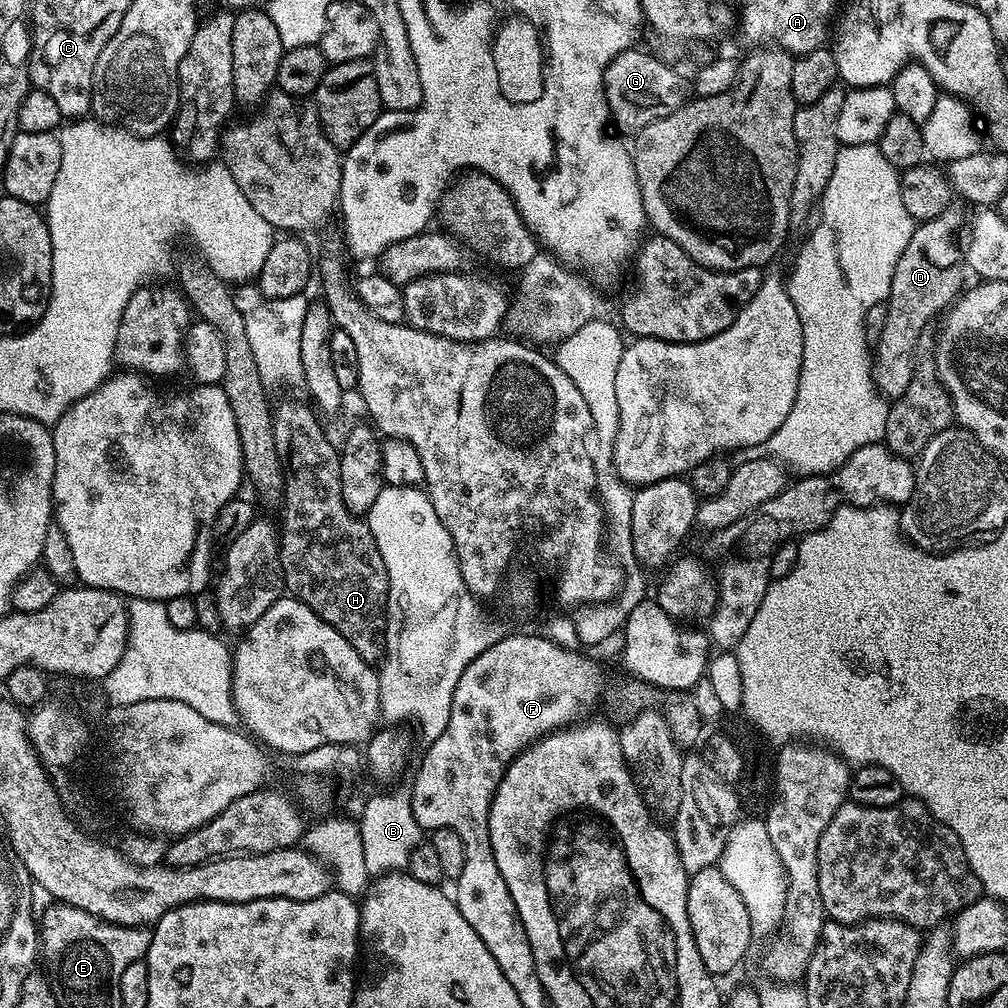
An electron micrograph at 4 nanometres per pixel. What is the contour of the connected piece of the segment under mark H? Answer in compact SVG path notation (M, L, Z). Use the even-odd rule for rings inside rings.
M277 403L272 410L274 446L278 450L280 467L284 470L285 478L282 493L284 517L278 520L280 574L284 577L285 589L295 599L310 606L310 610L314 610L318 618L322 618L322 622L334 626L334 630L338 630L338 634L342 634L342 638L346 638L346 642L350 642L350 646L354 646L354 650L358 650L364 660L376 662L384 655L382 625L388 606L386 562L382 562L382 554L367 519L361 518L346 506L340 485L340 453L337 445L332 445L324 437L317 413L305 404ZM320 544L328 544L328 560L332 563L332 569L324 568L321 572Z

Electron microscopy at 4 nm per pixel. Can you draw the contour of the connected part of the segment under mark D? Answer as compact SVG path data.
M949 210L933 220L917 223L912 229L910 242L906 242L906 250L902 250L902 258L898 258L898 266L894 266L894 278L890 282L890 294L887 298L886 326L882 326L882 334L874 342L871 353L872 385L885 401L896 400L914 383L912 376L912 355L920 344L920 335L928 328L928 323L939 317L961 295L964 284L964 272L956 263L961 263L962 252L956 249L956 240L952 235L956 232L955 211Z

